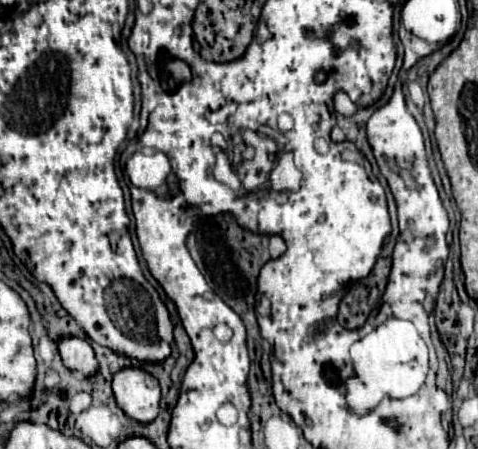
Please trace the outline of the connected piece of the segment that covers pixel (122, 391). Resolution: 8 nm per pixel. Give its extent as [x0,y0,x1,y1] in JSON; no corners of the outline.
[113,369,159,423]

